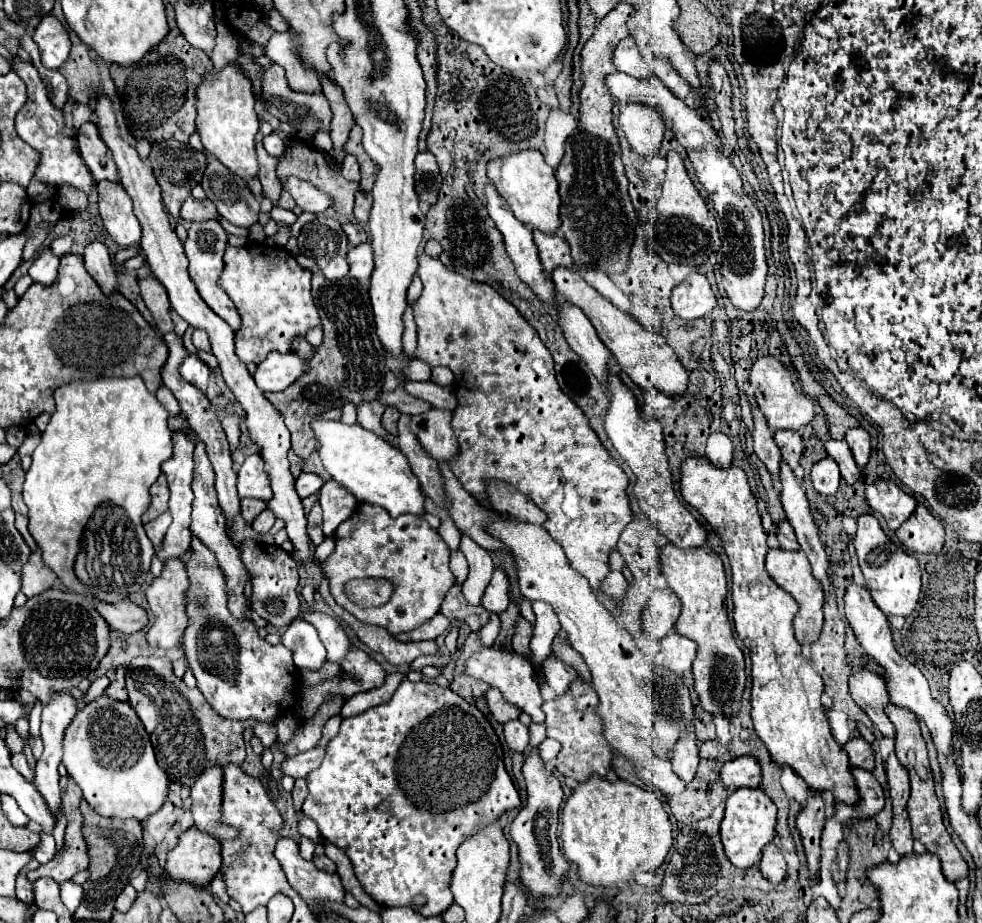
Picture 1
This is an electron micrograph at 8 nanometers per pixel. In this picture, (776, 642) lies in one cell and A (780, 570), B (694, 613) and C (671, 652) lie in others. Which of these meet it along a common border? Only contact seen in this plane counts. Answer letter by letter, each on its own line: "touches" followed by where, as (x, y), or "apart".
A: touches (787, 593)
B: touches (733, 629)
C: apart

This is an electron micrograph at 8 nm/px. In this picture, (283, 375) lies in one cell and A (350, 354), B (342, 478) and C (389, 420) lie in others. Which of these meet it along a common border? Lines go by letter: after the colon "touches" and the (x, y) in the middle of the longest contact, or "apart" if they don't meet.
A: touches (293, 382)
B: apart
C: apart

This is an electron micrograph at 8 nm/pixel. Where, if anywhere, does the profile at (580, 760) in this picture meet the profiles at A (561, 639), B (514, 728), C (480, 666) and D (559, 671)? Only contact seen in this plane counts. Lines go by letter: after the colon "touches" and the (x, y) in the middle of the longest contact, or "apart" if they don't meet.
A: touches (584, 681)
B: apart
C: touches (543, 711)
D: touches (568, 689)

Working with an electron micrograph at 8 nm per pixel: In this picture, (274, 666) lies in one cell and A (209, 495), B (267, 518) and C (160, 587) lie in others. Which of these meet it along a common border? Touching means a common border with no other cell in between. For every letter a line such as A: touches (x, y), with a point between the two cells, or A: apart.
A: touches (223, 575)
B: apart
C: touches (184, 602)

